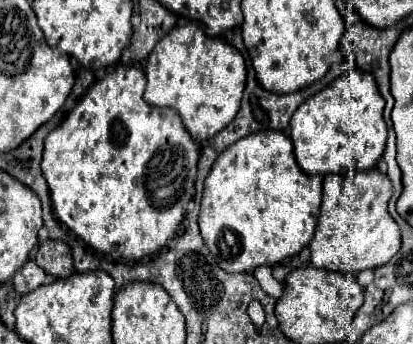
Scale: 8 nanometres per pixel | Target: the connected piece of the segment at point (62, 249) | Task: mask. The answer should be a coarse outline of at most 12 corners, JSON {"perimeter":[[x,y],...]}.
{"perimeter":[[47,239],[35,261],[45,273],[71,275],[73,259],[67,243]]}

